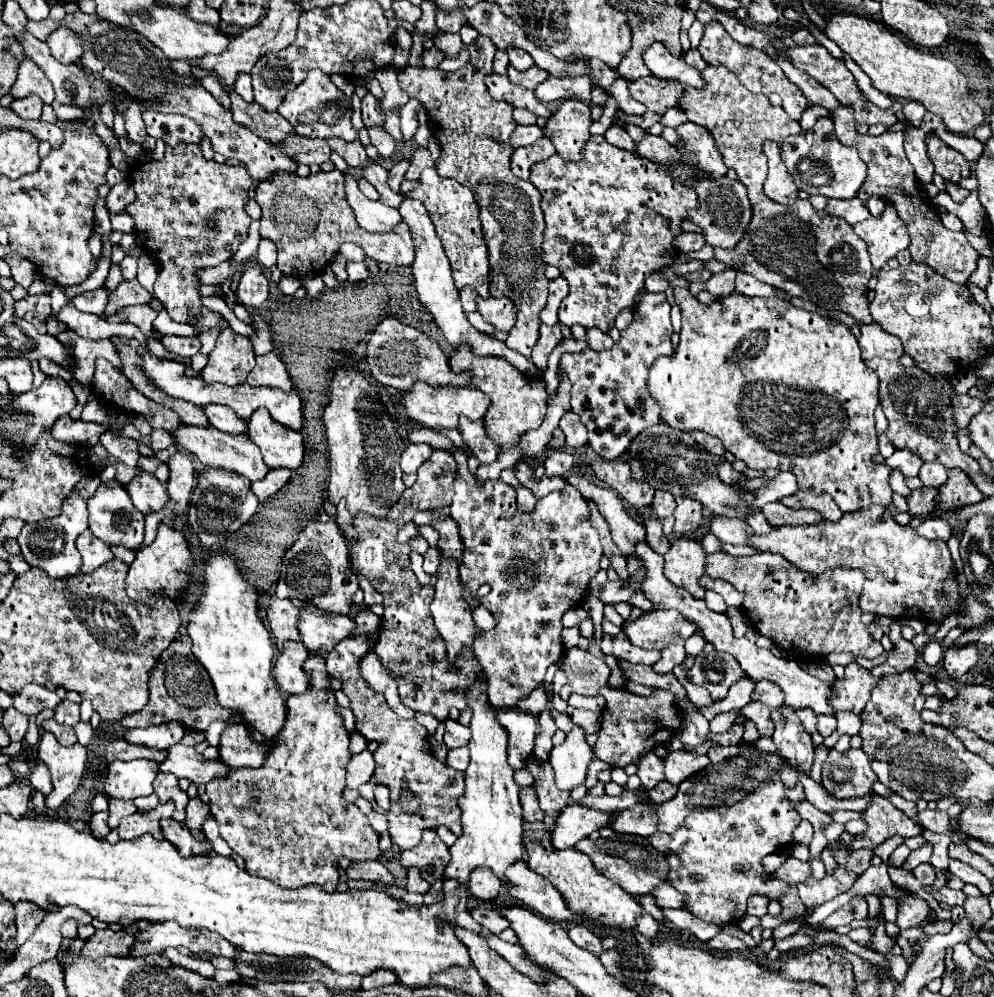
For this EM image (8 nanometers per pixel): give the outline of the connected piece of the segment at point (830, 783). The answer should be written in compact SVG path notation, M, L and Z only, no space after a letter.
M830 750L830 756L824 762L824 788L836 796L836 798L854 798L854 796L866 796L872 792L872 784L878 780L874 770L870 768L872 760L864 754L864 750L846 750L844 754L838 750Z

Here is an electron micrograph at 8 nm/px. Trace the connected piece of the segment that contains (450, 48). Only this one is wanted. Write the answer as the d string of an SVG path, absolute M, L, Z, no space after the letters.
M436 34L434 46L440 46L440 50L444 50L446 58L456 58L458 52L464 48L458 34Z

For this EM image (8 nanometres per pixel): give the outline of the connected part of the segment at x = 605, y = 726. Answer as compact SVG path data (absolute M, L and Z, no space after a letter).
M604 688L600 694L606 698L606 710L602 714L602 728L594 746L594 754L610 766L624 768L626 764L636 762L644 752L650 752L654 746L668 742L678 731L680 716L670 692L654 690L648 698L644 698L632 694L630 690Z

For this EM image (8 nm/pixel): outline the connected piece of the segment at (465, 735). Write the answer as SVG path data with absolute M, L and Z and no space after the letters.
M446 718L444 720L444 728L446 728L446 734L444 734L446 748L458 748L458 746L466 746L468 744L470 730L466 726L462 726L458 720Z

